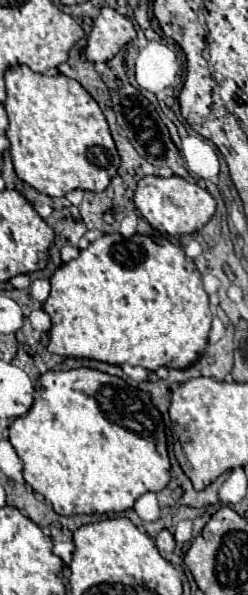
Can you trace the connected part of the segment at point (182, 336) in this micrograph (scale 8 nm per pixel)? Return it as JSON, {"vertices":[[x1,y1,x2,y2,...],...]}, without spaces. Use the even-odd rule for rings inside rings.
{"vertices":[[102,234,98,240,94,240,88,248,80,250,80,256,62,264,54,276,50,278,52,290,48,300,44,302,44,310,48,312,48,316,52,318,52,328,50,328,50,342,48,342,48,350,60,356,68,356,68,358,94,358,100,362,108,362,108,364,130,364,130,366,142,366,146,370,158,370,160,366,166,368,186,368,192,362,196,362,202,352,206,350,206,342,208,342,208,332,210,332,210,324,212,324,212,312,210,312,210,302,208,302,208,294,204,290,202,284,202,274,198,272,196,264,190,262,184,254,184,250,170,242,168,238,152,238,152,236,144,236,144,234,134,234,130,238,122,236,122,234]]}

